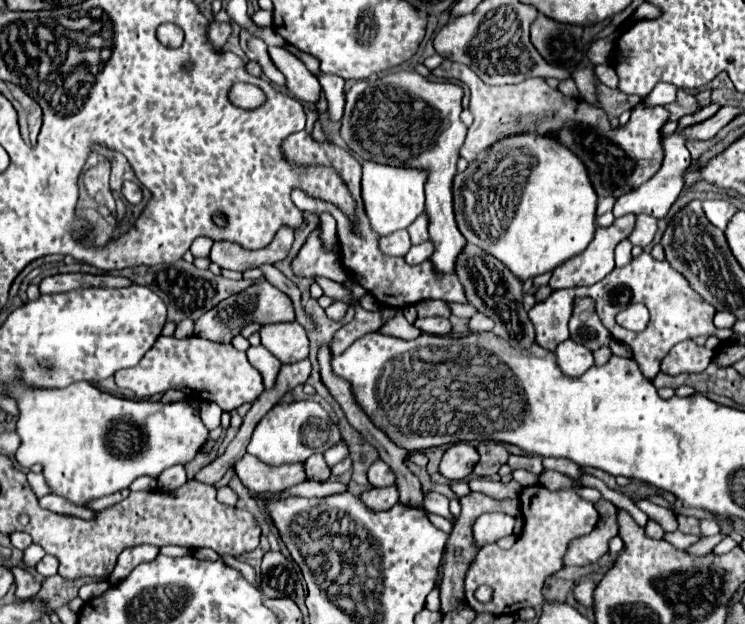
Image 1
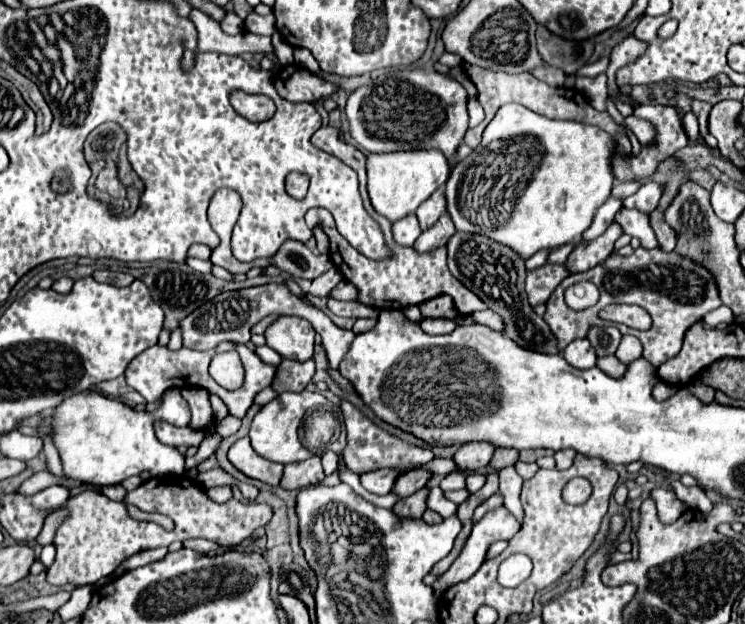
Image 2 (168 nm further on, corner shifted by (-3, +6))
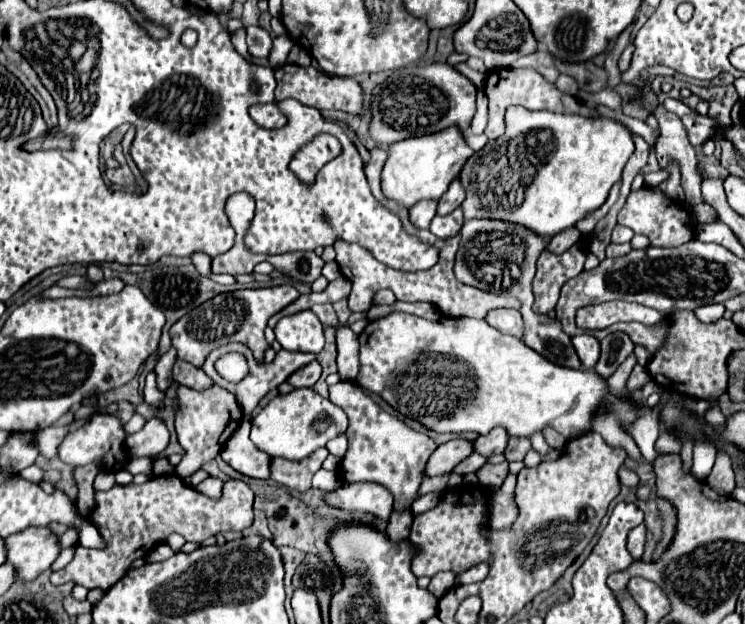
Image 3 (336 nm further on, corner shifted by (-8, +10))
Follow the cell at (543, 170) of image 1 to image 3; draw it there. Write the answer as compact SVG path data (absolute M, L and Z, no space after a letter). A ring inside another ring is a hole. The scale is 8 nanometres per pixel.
M510 106L506 110L506 134L504 138L490 140L480 152L468 158L460 178L468 188L468 198L462 204L464 218L500 218L508 222L520 222L540 236L554 236L592 210L604 204L610 188L620 180L624 164L634 152L632 132L614 118L586 118L568 116L548 110L530 112L524 108Z

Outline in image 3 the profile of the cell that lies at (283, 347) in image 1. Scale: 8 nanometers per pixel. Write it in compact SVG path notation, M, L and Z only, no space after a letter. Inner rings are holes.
M304 310L292 316L284 316L274 326L276 340L284 350L292 352L314 352L318 354L324 346L322 324L312 310Z

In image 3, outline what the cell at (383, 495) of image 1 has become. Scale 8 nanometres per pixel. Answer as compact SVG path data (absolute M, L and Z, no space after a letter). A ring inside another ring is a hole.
M456 438L438 446L438 450L428 460L428 476L452 472L452 468L460 464L464 458L468 458L472 452L474 452L474 442L466 438Z

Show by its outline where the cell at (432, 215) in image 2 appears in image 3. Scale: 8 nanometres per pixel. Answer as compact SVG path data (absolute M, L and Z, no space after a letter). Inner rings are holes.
M456 178L456 182L452 182L452 186L444 192L444 198L438 200L438 214L440 216L450 214L464 202L464 198L466 198L466 190L464 190L460 178Z

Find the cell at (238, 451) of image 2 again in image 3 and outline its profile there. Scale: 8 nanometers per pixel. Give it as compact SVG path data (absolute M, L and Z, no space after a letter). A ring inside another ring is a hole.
M242 422L232 434L232 438L224 444L220 452L222 460L232 466L236 472L250 478L268 478L268 462L270 456L258 450L250 440L250 422Z

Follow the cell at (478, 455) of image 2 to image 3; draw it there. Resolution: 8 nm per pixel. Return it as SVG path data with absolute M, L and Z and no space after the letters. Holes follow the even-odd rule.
M496 426L494 430L490 430L486 436L478 436L476 438L476 452L480 452L482 456L494 456L494 454L502 454L506 450L508 444L508 432L502 426Z

